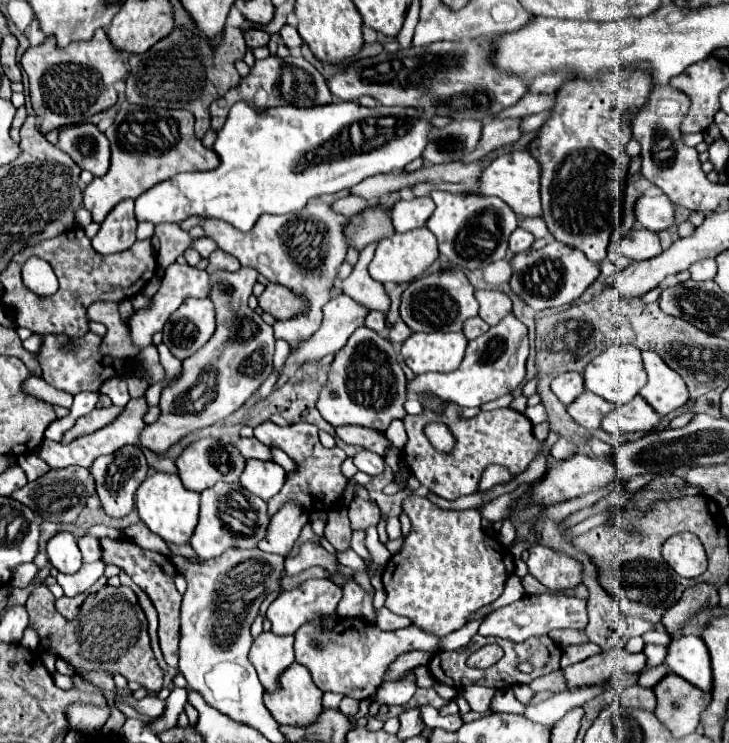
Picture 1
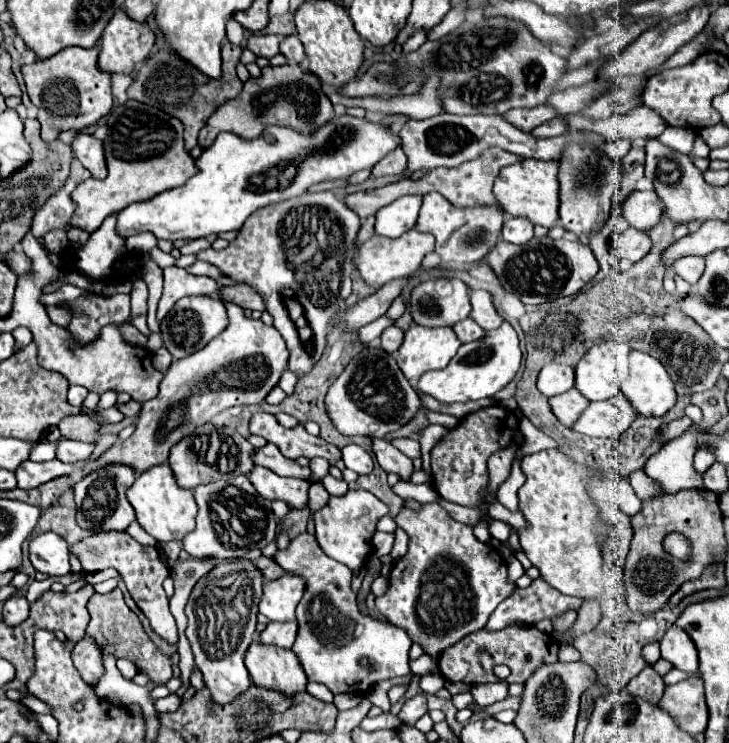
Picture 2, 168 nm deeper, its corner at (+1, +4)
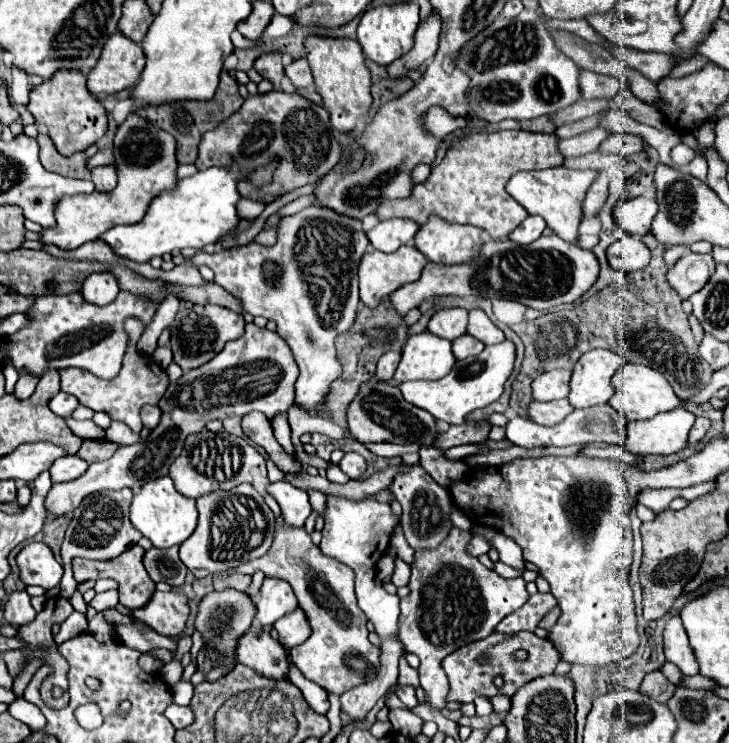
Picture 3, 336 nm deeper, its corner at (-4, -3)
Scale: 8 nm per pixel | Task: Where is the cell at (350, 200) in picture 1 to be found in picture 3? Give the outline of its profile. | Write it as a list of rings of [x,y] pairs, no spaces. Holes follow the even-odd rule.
[[[502,130],[494,134],[468,132],[448,148],[444,160],[434,168],[430,178],[416,184],[412,196],[402,200],[386,200],[378,206],[380,220],[408,218],[424,226],[430,216],[438,216],[450,224],[470,224],[482,228],[492,240],[502,240],[528,216],[526,208],[514,202],[504,190],[512,174],[536,168],[556,168],[564,162],[558,150],[556,134],[536,134],[526,130]]]

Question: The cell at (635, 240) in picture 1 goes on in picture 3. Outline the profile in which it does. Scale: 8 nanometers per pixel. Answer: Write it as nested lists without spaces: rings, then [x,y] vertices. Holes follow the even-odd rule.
[[[626,236],[626,238],[608,246],[606,258],[608,258],[608,264],[614,270],[628,274],[628,272],[644,268],[650,260],[650,252],[648,252],[648,248],[644,246],[642,240]]]

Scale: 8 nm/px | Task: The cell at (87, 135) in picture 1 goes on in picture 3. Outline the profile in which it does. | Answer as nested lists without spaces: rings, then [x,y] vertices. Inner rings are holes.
[[[98,166],[92,168],[92,182],[96,184],[96,192],[112,192],[118,184],[114,166]]]

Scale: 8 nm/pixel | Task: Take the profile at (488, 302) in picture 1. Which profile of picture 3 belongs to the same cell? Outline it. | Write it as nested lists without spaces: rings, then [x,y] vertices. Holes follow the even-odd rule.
[[[472,310],[470,320],[468,320],[468,334],[474,336],[476,340],[484,342],[486,346],[504,342],[504,334],[500,328],[492,324],[492,320],[482,312],[482,310]]]

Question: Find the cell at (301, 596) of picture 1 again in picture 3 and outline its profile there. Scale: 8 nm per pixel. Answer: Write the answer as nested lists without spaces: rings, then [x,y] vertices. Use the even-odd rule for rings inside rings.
[[[264,578],[260,598],[256,602],[256,620],[262,626],[272,626],[280,616],[292,612],[292,608],[296,606],[296,596],[286,580]]]

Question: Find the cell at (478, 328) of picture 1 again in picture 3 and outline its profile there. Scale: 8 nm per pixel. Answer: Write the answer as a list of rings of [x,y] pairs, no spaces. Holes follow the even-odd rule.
[[[464,334],[464,336],[460,336],[460,338],[456,338],[456,340],[452,342],[452,352],[454,352],[456,360],[464,360],[464,358],[468,358],[468,356],[476,356],[476,354],[480,354],[482,350],[484,350],[484,344],[480,344],[478,340],[474,340],[474,338],[468,336],[468,334]]]

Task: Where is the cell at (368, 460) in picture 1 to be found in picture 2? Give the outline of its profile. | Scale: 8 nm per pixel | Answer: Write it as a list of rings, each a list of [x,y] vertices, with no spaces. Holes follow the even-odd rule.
[[[347,445],[341,449],[343,463],[347,469],[353,469],[359,475],[369,475],[373,471],[373,457],[359,445]]]

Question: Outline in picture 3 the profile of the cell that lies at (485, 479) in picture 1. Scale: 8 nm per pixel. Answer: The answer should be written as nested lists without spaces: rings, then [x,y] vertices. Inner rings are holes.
[[[452,528],[448,540],[444,540],[444,544],[440,544],[440,548],[416,552],[416,560],[414,560],[412,576],[410,576],[410,584],[408,584],[410,594],[400,600],[400,640],[402,640],[406,652],[412,652],[420,658],[420,668],[418,668],[420,686],[426,690],[428,702],[434,708],[444,708],[444,704],[446,704],[444,696],[448,694],[448,678],[440,666],[442,660],[448,654],[452,654],[456,648],[490,636],[494,632],[496,624],[504,616],[522,608],[522,604],[528,600],[526,582],[522,578],[514,578],[514,580],[500,578],[494,570],[488,570],[486,566],[482,566],[478,562],[478,558],[472,558],[464,552],[468,542],[470,542],[470,532]]]

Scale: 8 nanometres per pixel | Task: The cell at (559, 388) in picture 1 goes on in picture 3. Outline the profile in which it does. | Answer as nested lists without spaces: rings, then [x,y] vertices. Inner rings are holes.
[[[550,370],[550,372],[540,374],[532,382],[532,398],[540,400],[540,402],[566,398],[570,376],[572,376],[570,370]]]

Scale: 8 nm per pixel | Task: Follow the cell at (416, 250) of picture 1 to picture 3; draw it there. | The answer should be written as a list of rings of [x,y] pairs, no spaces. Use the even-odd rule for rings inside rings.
[[[404,246],[398,248],[394,254],[384,254],[384,252],[376,252],[370,250],[362,256],[360,266],[358,266],[358,280],[360,280],[360,302],[368,308],[376,308],[384,298],[388,298],[394,290],[398,290],[400,286],[414,282],[420,278],[422,268],[426,266],[428,260],[424,260],[424,256],[420,252],[416,252],[414,246]]]

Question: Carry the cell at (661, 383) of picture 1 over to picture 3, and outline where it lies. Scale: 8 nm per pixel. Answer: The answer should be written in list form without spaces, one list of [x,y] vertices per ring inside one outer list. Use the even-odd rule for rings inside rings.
[[[624,362],[622,368],[614,374],[612,386],[614,386],[614,396],[610,398],[608,404],[612,404],[628,422],[648,420],[648,418],[654,418],[656,414],[670,412],[676,406],[680,406],[680,400],[674,394],[668,380],[660,372],[656,372],[654,368],[648,368],[648,366],[642,366],[642,364]]]

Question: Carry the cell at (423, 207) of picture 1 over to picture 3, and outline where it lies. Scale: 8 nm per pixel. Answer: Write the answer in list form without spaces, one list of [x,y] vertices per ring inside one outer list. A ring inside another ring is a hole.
[[[384,220],[374,226],[366,236],[376,250],[390,254],[404,244],[412,244],[416,232],[418,226],[412,224],[412,220]]]

